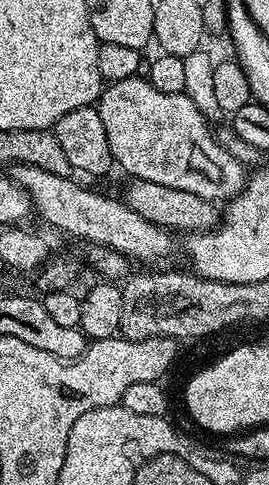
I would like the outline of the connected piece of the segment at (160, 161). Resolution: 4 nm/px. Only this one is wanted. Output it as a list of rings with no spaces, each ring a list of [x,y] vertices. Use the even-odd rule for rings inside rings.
[[[138,75],[131,79],[108,82],[102,88],[95,107],[99,111],[99,119],[103,119],[107,144],[111,146],[116,168],[129,173],[130,178],[151,180],[153,183],[194,192],[212,203],[228,202],[244,189],[247,180],[246,166],[241,165],[235,155],[231,155],[217,142],[214,130],[209,130],[210,122],[201,114],[199,107],[191,103],[186,93],[167,95],[167,91],[158,91],[151,87],[148,79]]]

